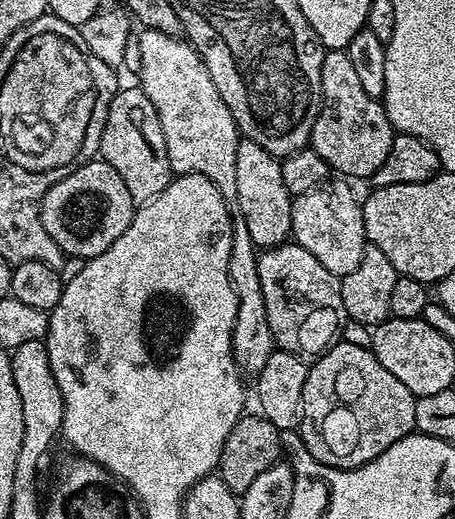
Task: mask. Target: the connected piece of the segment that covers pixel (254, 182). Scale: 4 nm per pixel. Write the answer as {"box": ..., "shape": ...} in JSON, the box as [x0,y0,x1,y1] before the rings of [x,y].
{"box":[234,137,294,248],"shape":[[[241,137],[238,153],[234,156],[236,197],[235,209],[242,220],[246,220],[246,232],[258,248],[283,246],[292,232],[292,200],[294,195],[282,180],[281,159],[276,158],[266,148],[254,144],[254,140]]]}

